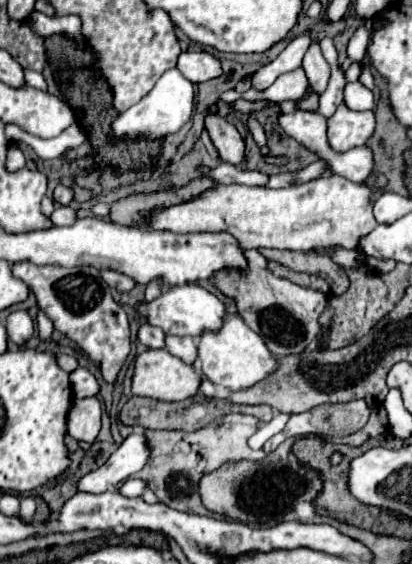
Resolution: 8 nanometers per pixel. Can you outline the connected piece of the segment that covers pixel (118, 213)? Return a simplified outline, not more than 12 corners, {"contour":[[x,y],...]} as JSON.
{"contour":[[212,179],[134,193],[110,203],[108,217],[132,225],[144,211],[186,201],[214,187]]}

